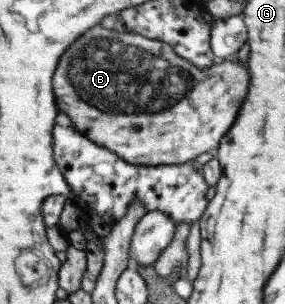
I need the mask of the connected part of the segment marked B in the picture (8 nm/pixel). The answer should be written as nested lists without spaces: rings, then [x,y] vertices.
[[[98,25],[90,29],[80,40],[77,40],[66,51],[64,57],[60,61],[57,73],[53,78],[53,87],[57,97],[57,106],[66,110],[74,129],[78,130],[81,134],[89,137],[98,146],[104,147],[116,153],[120,158],[128,161],[128,163],[136,164],[137,166],[157,166],[157,165],[180,165],[181,163],[188,162],[194,159],[200,153],[218,149],[222,137],[226,131],[230,129],[233,120],[238,115],[240,105],[246,97],[248,91],[249,71],[247,70],[246,63],[238,62],[235,60],[221,60],[209,67],[209,69],[202,69],[194,66],[193,62],[178,57],[173,52],[172,47],[165,42],[154,40],[153,38],[146,38],[142,35],[136,34],[134,31],[120,32],[109,31],[104,27]]]

